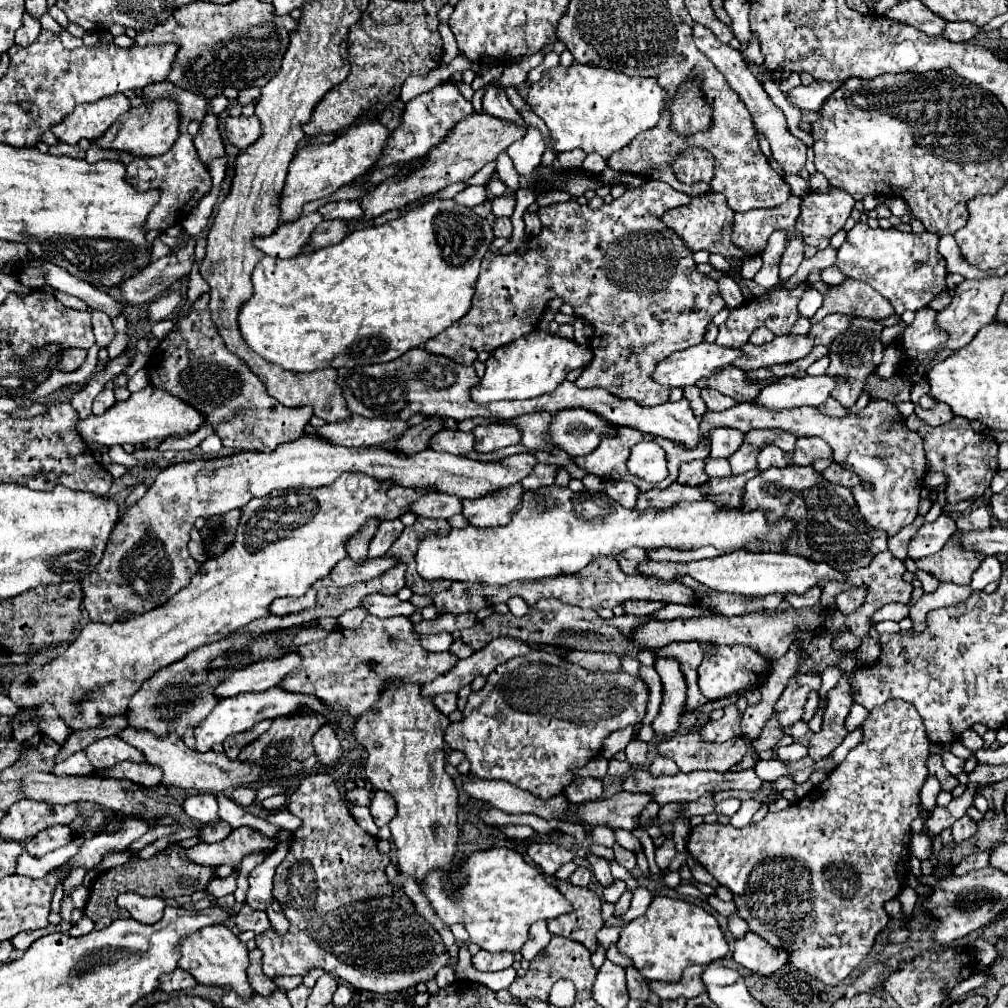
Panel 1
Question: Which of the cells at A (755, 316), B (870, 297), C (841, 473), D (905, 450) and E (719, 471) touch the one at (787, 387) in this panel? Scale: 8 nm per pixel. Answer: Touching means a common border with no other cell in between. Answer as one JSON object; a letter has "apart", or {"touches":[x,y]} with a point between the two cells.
{"A":"apart","B":"apart","C":"apart","D":{"touches":[782,410]},"E":"apart"}

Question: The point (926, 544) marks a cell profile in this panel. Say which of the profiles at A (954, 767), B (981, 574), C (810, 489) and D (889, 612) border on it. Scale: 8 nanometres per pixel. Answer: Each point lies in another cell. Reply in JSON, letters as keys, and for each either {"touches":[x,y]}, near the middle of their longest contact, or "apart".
{"A":"apart","B":"apart","C":"apart","D":"apart"}

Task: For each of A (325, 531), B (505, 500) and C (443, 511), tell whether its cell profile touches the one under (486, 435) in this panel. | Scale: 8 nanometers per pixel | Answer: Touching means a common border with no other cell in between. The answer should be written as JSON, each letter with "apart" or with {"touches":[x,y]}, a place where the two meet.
{"A":"apart","B":"apart","C":"apart"}

